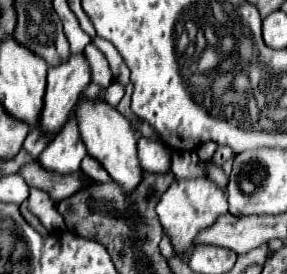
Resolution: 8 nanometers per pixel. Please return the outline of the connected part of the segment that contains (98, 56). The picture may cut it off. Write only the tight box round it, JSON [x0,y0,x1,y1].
[84,45,112,99]

